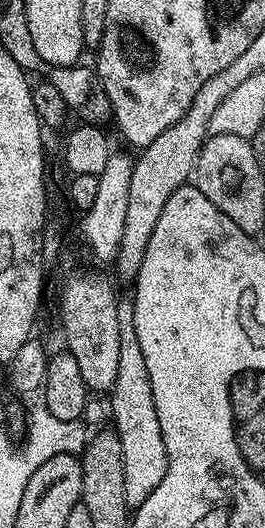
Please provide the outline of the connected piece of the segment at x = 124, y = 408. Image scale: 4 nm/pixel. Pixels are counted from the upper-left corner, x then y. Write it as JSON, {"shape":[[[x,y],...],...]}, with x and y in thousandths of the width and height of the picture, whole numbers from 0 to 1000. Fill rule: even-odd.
{"shape":[[[494,564],[445,572],[445,722],[415,742],[423,771],[438,777],[430,814],[460,835],[460,873],[475,911],[475,949],[509,964],[596,926],[596,911],[626,903],[634,867],[611,835],[611,805],[596,805],[596,775],[581,775],[581,737],[566,737],[566,706],[551,706],[551,682],[536,676],[536,653],[521,653],[521,631],[498,606],[506,574]]]}

